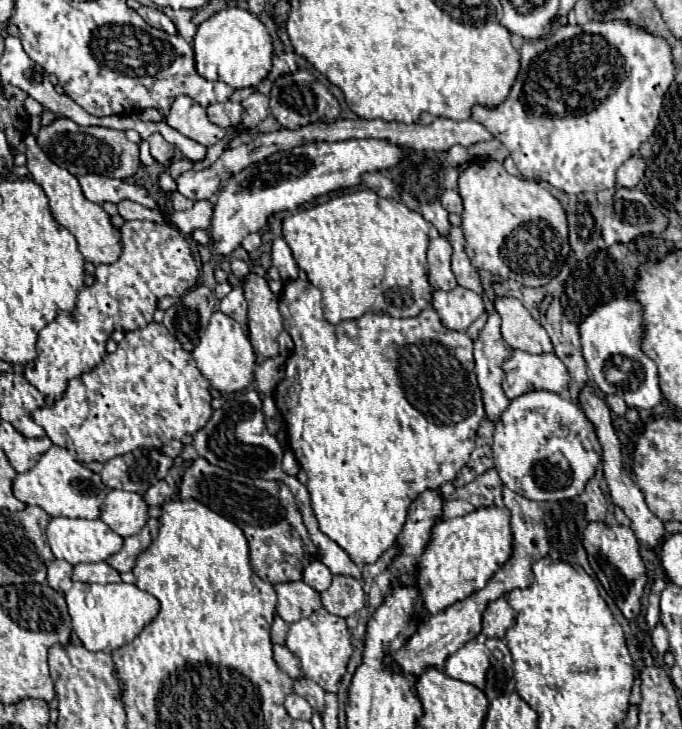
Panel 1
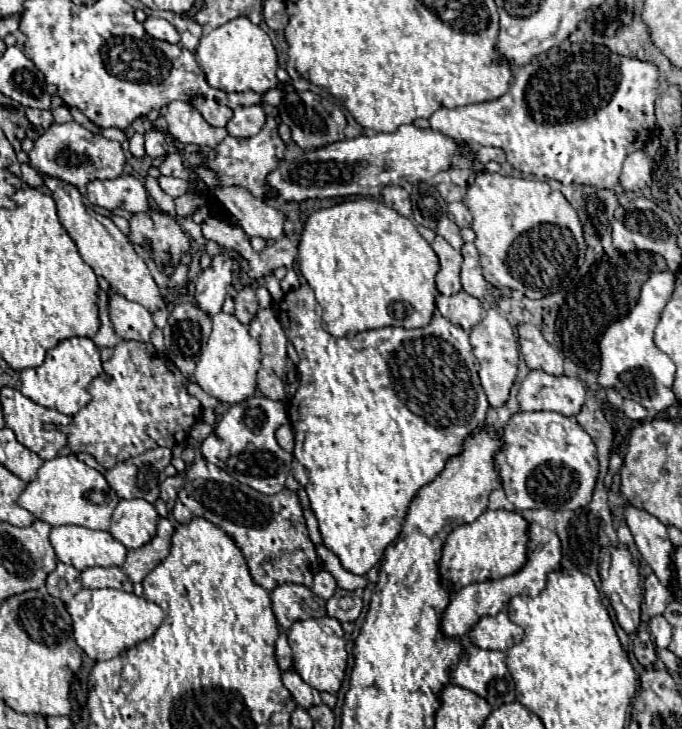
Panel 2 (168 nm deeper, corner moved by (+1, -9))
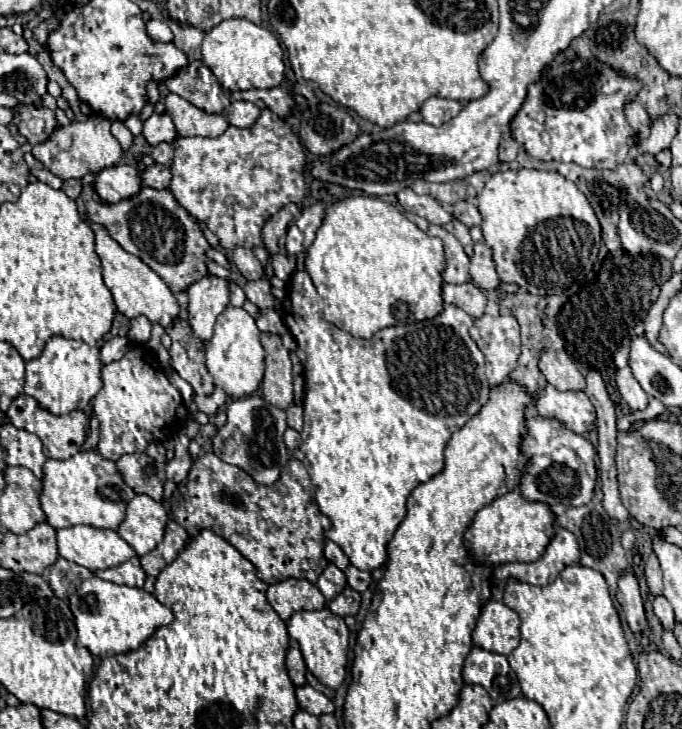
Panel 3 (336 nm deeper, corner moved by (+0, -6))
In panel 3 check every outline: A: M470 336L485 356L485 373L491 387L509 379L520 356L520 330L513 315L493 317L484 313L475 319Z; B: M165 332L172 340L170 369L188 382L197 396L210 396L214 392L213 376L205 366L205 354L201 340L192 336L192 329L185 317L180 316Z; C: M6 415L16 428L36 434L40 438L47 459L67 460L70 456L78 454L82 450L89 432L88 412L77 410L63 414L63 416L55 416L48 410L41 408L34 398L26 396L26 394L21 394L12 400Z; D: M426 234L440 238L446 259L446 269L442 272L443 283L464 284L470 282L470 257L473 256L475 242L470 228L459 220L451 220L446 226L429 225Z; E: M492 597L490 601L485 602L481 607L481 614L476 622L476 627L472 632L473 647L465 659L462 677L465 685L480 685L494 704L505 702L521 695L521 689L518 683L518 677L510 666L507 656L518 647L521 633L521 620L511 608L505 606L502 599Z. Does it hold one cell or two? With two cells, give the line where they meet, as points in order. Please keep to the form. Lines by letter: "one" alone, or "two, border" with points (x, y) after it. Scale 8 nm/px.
A: one
B: one
C: one
D: two, border (442, 226), (455, 237), (469, 258)
E: two, border (473, 645), (478, 645), (496, 653), (502, 653), (506, 657)

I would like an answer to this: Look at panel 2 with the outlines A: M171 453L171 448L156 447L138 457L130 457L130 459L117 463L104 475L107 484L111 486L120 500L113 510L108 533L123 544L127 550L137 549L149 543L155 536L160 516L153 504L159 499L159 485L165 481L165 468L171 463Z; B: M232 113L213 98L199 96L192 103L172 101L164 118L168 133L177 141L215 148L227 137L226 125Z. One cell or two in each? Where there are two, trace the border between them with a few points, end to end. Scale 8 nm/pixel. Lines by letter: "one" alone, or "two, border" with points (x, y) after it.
A: two, border (120, 500), (139, 497), (152, 504)
B: two, border (192, 103), (210, 124), (225, 128)

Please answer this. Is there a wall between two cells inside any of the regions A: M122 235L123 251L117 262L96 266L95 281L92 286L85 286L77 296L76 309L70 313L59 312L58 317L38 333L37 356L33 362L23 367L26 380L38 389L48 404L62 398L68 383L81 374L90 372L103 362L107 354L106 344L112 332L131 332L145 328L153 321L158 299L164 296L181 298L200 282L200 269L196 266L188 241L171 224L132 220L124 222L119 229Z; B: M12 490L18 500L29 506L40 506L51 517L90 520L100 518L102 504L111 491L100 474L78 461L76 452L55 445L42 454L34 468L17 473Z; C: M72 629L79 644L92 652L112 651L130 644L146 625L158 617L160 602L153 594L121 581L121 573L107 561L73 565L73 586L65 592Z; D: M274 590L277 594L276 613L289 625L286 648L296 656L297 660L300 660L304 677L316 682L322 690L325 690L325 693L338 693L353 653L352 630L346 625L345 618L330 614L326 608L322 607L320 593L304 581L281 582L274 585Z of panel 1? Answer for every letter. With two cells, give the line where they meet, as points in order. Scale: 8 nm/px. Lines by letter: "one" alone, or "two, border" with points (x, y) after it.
A: one
B: one
C: two, border (120, 581), (107, 583), (73, 582)
D: two, border (321, 607), (305, 615), (289, 625)

